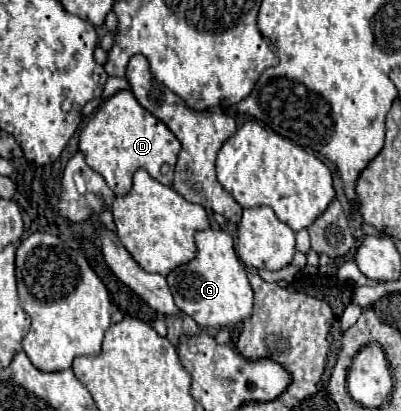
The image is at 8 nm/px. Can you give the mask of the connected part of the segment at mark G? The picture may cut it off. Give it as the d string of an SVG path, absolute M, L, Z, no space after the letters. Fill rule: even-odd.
M209 228L197 232L195 242L197 258L167 276L175 304L201 328L229 328L245 322L253 312L253 290L247 280L247 270L235 252L233 236Z

